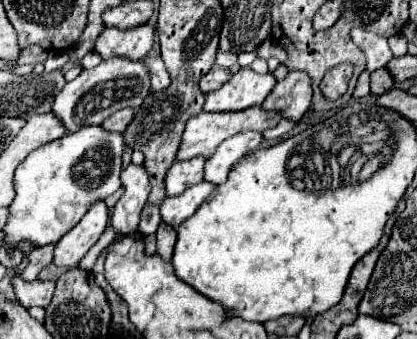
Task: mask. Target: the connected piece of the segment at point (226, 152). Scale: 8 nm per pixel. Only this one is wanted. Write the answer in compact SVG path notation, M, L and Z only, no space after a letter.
M243 132L233 138L227 138L217 152L207 160L205 164L205 180L213 184L223 184L227 180L229 170L233 168L235 162L239 162L245 154L253 152L259 148L263 140L261 132Z

